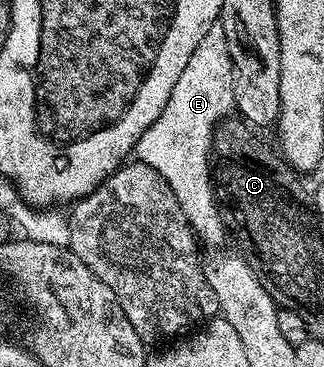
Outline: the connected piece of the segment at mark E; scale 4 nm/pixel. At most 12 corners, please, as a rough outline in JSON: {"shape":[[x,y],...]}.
{"shape":[[218,22],[195,46],[136,159],[173,191],[196,237],[227,233],[213,132],[233,111]]}

